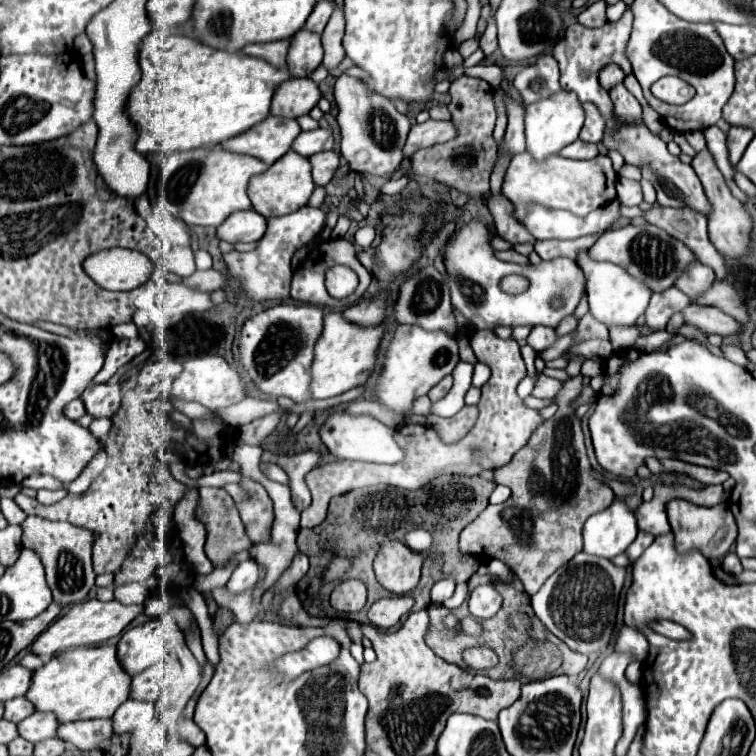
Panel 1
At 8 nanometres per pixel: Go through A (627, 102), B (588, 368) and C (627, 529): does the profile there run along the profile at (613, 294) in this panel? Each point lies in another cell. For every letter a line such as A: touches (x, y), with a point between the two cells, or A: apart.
A: apart
B: apart
C: apart

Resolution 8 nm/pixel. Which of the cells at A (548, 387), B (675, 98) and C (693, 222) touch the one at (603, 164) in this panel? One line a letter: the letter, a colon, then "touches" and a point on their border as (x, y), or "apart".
A: apart
B: apart
C: apart

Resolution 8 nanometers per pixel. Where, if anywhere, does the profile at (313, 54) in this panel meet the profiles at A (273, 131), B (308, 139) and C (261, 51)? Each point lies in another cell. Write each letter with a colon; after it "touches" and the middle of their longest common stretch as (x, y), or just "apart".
A: apart
B: apart
C: touches (287, 53)

